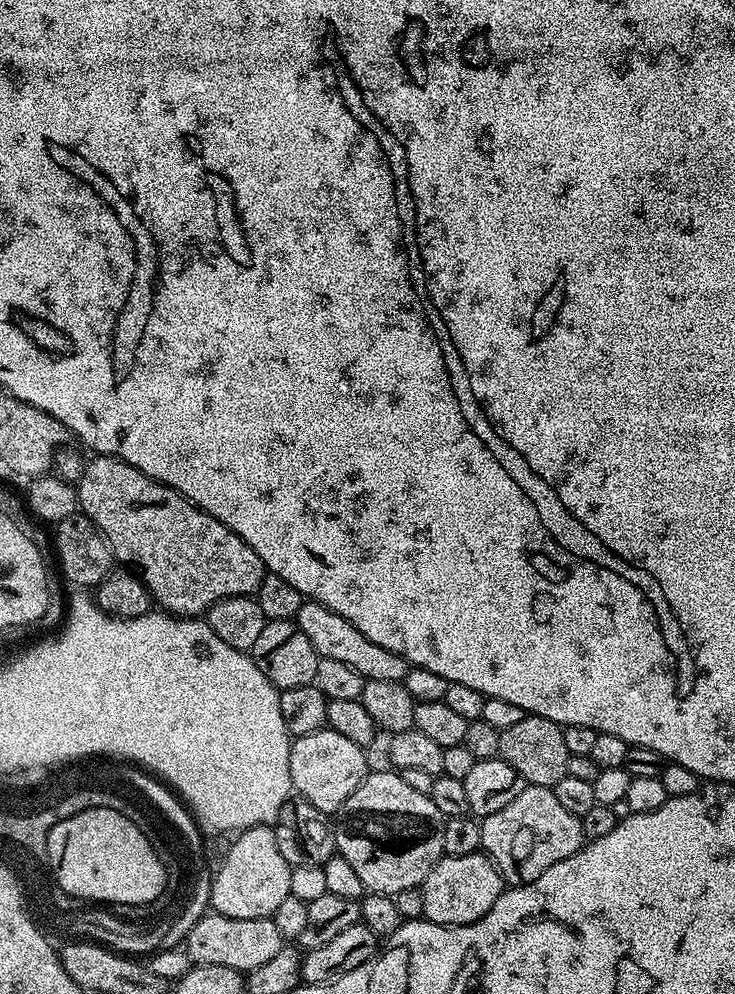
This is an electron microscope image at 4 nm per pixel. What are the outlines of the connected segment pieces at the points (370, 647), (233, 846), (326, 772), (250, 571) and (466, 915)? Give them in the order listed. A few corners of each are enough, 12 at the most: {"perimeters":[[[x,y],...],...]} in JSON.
{"perimeters":[[[305,599],[295,621],[317,656],[365,680],[402,682],[402,654]],[[271,827],[246,828],[211,877],[211,907],[271,917],[293,865]],[[326,727],[290,743],[295,795],[339,813],[370,771]],[[117,456],[75,485],[163,611],[200,618],[266,575],[238,534]],[[483,851],[440,857],[423,919],[472,924],[506,881]]]}

